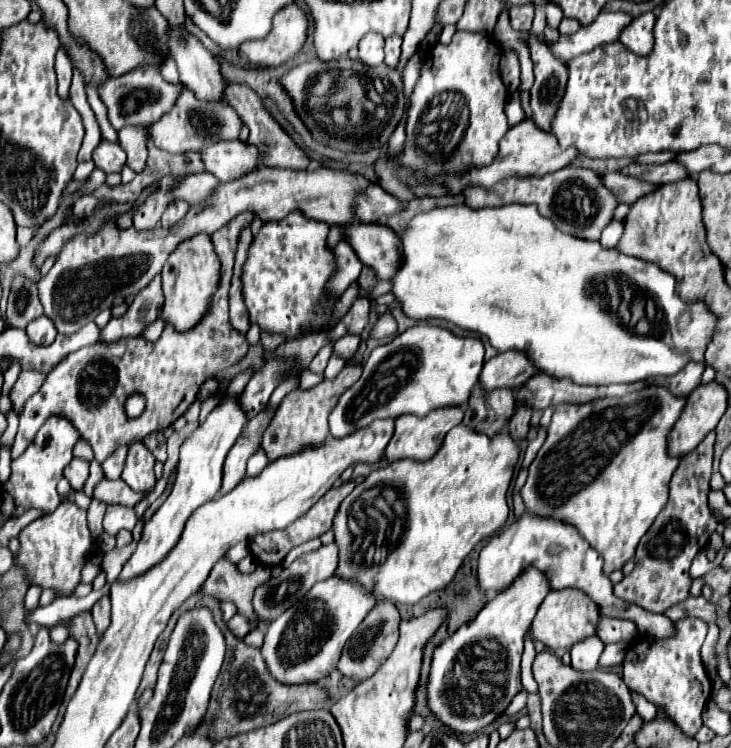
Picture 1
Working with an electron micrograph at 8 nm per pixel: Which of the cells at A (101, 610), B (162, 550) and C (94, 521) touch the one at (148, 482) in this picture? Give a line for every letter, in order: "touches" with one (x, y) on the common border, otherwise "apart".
A: apart
B: apart
C: apart

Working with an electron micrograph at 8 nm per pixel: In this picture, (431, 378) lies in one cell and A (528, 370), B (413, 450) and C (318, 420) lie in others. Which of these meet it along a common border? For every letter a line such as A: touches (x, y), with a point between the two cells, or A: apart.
A: touches (480, 372)
B: touches (429, 412)
C: touches (340, 396)

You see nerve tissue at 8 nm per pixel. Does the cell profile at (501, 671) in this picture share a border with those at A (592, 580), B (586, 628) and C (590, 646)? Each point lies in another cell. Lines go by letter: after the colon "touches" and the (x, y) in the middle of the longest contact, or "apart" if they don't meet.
A: touches (524, 572)
B: touches (537, 609)
C: apart

